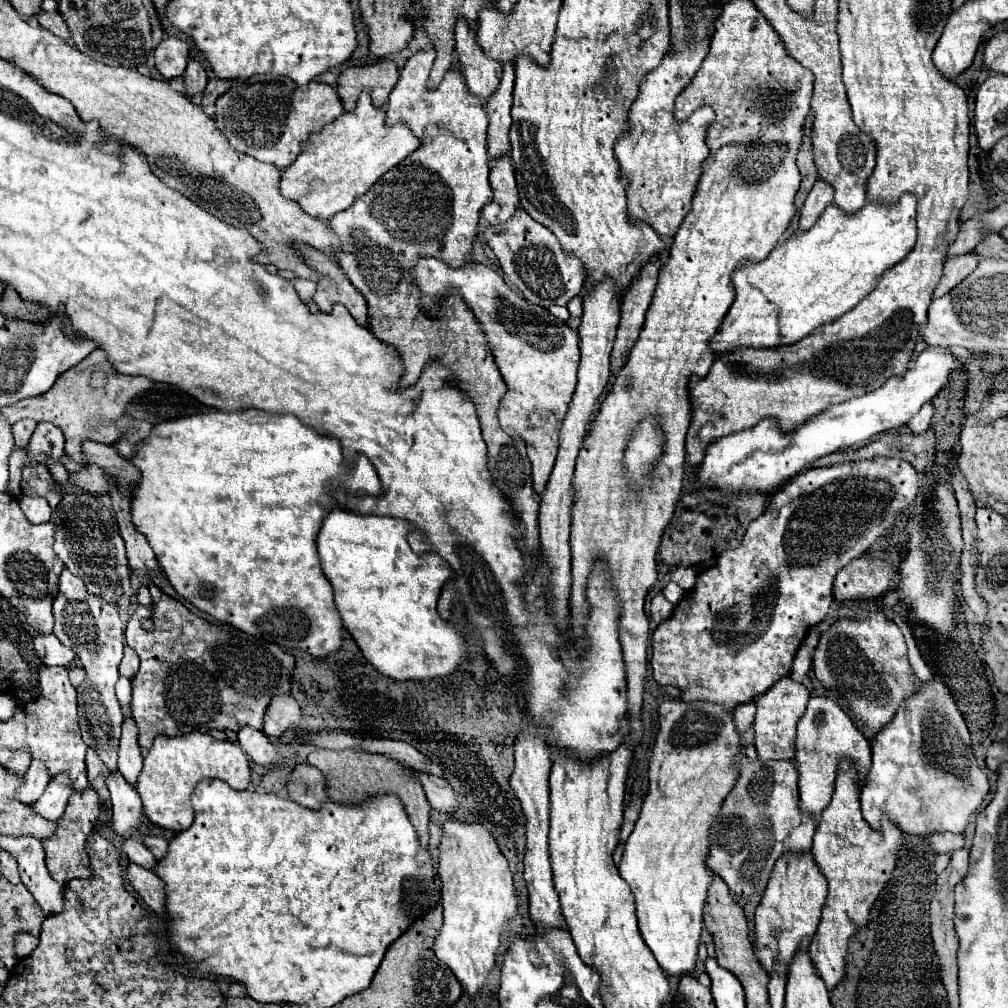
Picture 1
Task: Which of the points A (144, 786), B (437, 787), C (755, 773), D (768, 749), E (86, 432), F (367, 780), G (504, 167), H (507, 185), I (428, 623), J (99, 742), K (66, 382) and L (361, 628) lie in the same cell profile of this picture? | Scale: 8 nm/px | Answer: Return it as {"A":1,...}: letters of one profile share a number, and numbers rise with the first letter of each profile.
{"A":1,"B":2,"C":3,"D":4,"E":5,"F":6,"G":7,"H":7,"I":8,"J":9,"K":5,"L":8}

